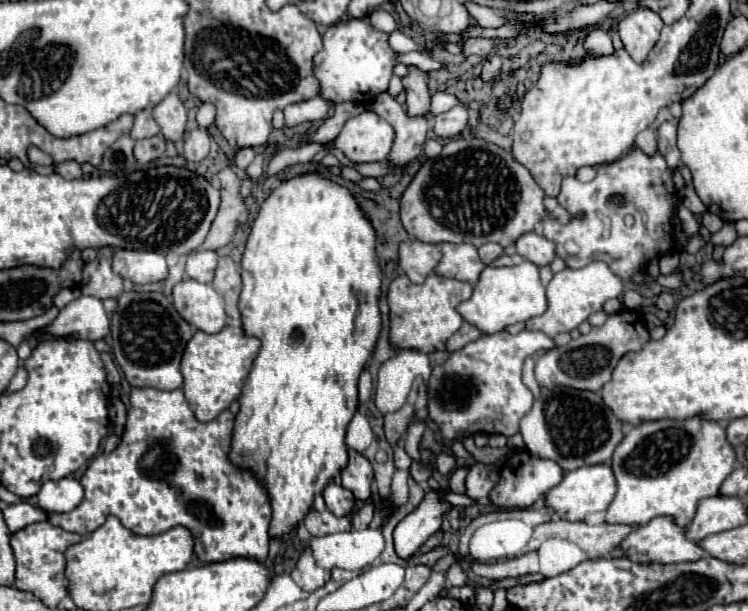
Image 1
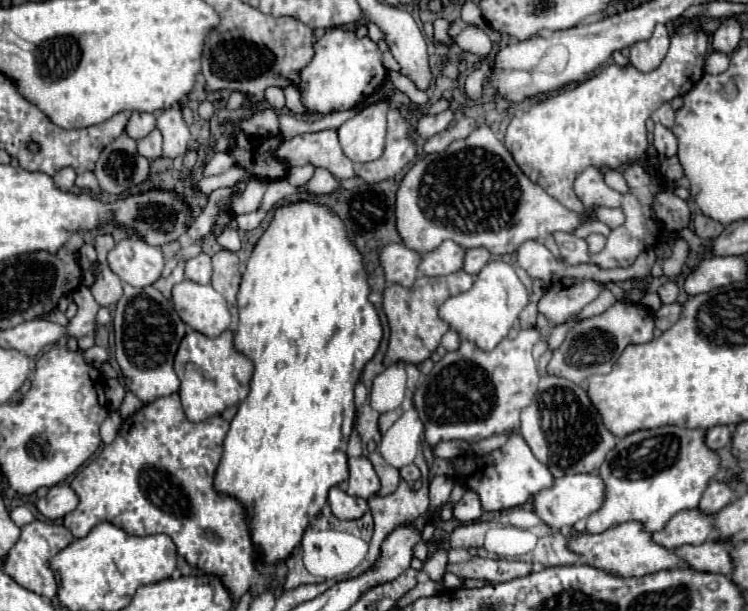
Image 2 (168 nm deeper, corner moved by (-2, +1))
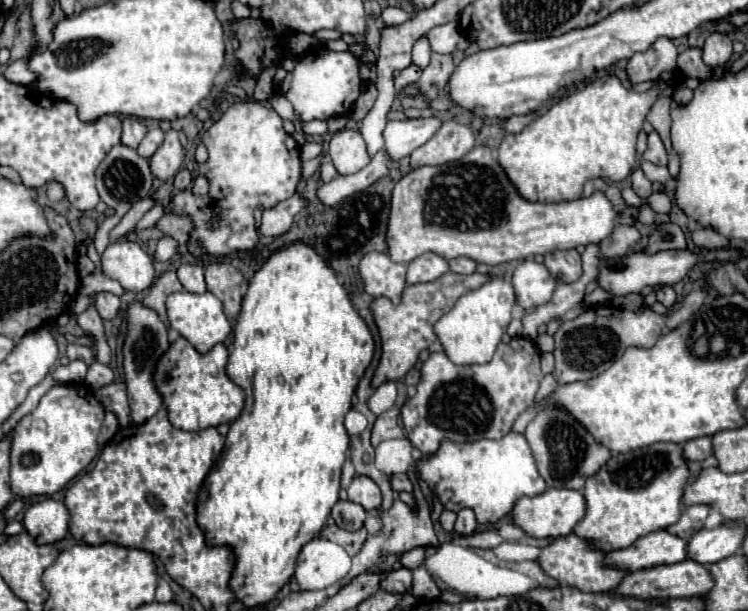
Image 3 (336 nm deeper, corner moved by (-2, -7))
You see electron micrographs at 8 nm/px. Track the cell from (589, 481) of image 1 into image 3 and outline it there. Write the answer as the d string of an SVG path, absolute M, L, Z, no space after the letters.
M546 489L536 497L522 497L518 505L514 505L514 523L522 527L528 535L540 539L558 539L570 535L578 521L582 521L586 513L586 499L580 491L574 489Z

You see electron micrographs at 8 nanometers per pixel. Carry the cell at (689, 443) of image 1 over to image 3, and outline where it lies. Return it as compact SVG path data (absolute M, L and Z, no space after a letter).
M652 443L628 453L614 453L596 475L586 479L586 515L574 527L578 537L606 541L614 549L630 547L636 539L674 525L682 515L682 495L690 469L678 443Z

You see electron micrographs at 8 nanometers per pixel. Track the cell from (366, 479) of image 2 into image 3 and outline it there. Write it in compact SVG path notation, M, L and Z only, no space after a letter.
M358 475L348 485L348 501L360 503L366 511L372 511L372 509L380 509L382 493L380 493L378 485L370 477Z

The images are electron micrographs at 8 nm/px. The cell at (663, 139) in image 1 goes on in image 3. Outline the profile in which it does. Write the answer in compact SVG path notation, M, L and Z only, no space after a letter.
M652 131L648 135L648 149L646 153L642 155L646 161L650 163L656 163L656 165L668 165L668 153L664 149L664 143L660 139L660 135L656 131Z

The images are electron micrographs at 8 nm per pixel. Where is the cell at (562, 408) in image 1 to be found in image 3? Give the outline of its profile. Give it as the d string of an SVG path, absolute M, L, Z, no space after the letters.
M550 401L540 407L538 415L528 423L524 435L536 459L536 467L548 487L568 487L580 491L586 479L598 473L598 469L610 459L608 447L596 443L596 439L578 419L564 411L564 407Z

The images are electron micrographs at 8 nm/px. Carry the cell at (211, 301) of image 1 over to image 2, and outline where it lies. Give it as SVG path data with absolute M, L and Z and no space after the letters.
M186 279L172 287L172 301L182 321L206 337L218 337L230 325L226 299L212 285Z

